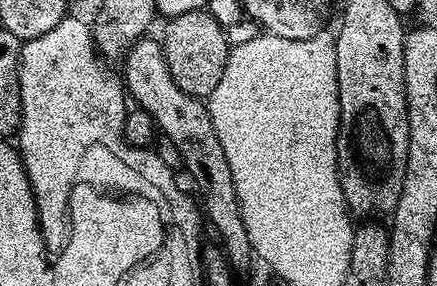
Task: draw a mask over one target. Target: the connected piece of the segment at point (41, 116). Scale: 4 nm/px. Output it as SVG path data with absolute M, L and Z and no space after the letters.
M67 17L60 21L60 25L56 25L56 29L48 29L44 37L27 39L22 45L22 57L18 61L22 124L16 132L16 146L22 156L22 164L33 190L34 200L37 201L41 235L44 237L47 252L52 255L63 251L71 235L72 211L71 208L68 209L70 191L64 187L64 169L70 173L70 151L76 151L76 143L86 143L84 135L110 137L108 127L122 127L123 121L126 120L128 92L123 80L119 76L117 79L105 66L109 67L94 46L94 32L87 20L85 23L82 19Z

